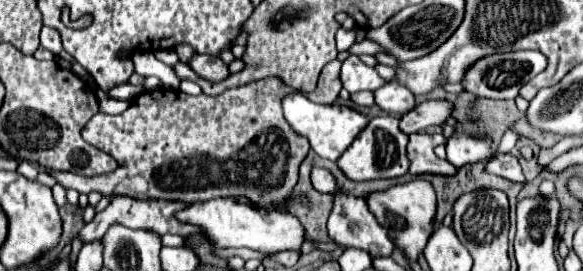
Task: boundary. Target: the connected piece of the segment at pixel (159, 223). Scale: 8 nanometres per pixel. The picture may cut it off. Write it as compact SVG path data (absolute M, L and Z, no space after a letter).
M115 196L109 206L95 214L95 218L83 226L83 230L77 234L77 238L83 242L83 244L89 244L89 242L95 242L99 240L107 230L109 226L113 224L121 224L125 228L131 228L131 230L149 230L149 232L155 232L155 234L177 234L177 236L189 236L191 232L199 232L199 228L191 226L191 224L179 224L179 220L175 220L175 212L179 208L185 208L187 204L179 204L179 202L163 202L163 200L131 200L129 196Z

